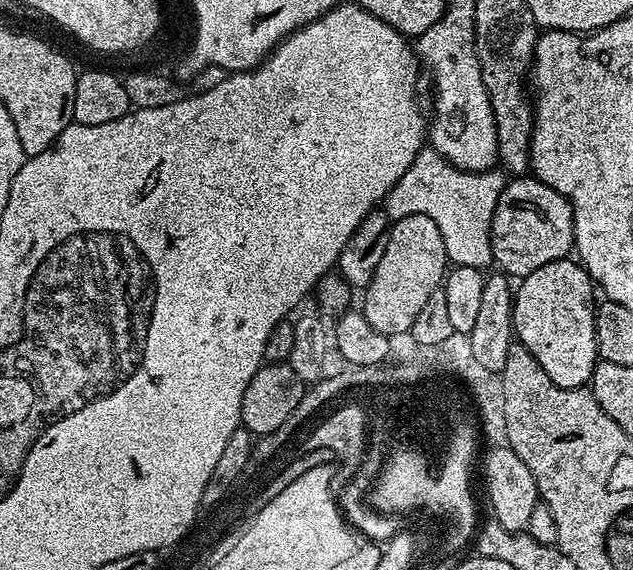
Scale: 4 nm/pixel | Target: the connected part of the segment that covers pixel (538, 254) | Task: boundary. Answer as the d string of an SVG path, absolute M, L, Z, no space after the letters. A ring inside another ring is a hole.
M514 177L507 182L505 189L500 193L500 201L496 205L496 213L492 217L490 230L490 244L494 254L494 263L499 272L507 276L525 277L540 265L548 265L548 261L567 258L574 246L574 211L565 195L556 193L548 185L533 177Z

